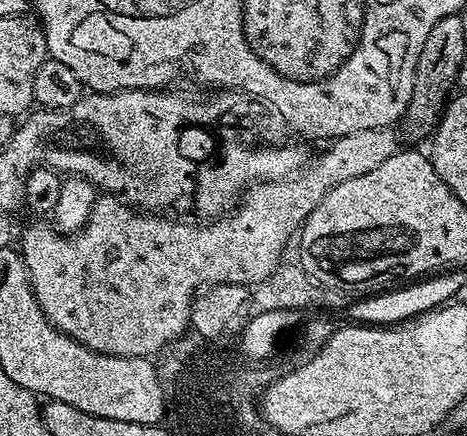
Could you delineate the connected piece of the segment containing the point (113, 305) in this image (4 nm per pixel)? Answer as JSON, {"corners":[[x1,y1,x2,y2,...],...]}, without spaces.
{"corners":[[392,127,388,128,376,128,375,130,355,130,355,134,347,134,346,136,338,136,336,140,332,141,328,145,329,148,326,150,326,152,321,152,318,154,317,157,310,159,308,163,304,165,298,171,296,174,284,179,284,180,262,180,258,183,249,185,248,188,245,189,239,203,230,211,228,214,212,221,212,222,205,222,205,223,197,223,192,222,193,224,185,224,189,222,182,222,180,219,177,218,170,218,168,215,165,214,150,214,144,210,134,210,130,205,119,202,118,197,116,196,110,196,108,194,101,194,98,195,97,201,95,202,95,206,91,210,91,214,87,218,87,222,81,227,80,232,76,234,59,234,56,227,50,226,48,223,45,224,33,224,30,226,29,229,26,230,25,233,21,236,21,245,19,245,19,251,21,253,21,259,25,261,25,268,29,271,29,284,31,287,33,287,33,293,35,294,35,298,39,302,39,306,43,310,43,314,45,317,54,324,59,331,61,331,63,334,67,334,69,337,71,337,73,340,78,340,80,344,86,344,90,350,93,352,102,352,103,354,107,354,108,356,147,356,152,357,154,354,160,353,162,350,167,349,170,344,173,343,173,341,179,339,184,333,187,331,187,329,190,327,191,324,191,317,193,314,193,301,197,299,199,293,215,284,244,284,246,286,252,286,254,284,258,284,259,281,267,279,271,275,273,271,282,263,283,257,281,255,285,252,285,247,289,244,289,239,296,237,298,233,300,233,304,223,305,219,309,217,309,215,312,214,312,212,315,210,315,206,319,206,319,202,323,202,323,198,325,195,330,192,331,190,335,190,335,186,339,186,343,182,351,182,351,178,359,178,362,176,362,174,371,174,371,170,379,170,379,166,383,166,383,162,387,162,387,158,391,158,394,156,397,151,399,151,399,144,397,144,397,136,395,133,393,133,394,129]]}

